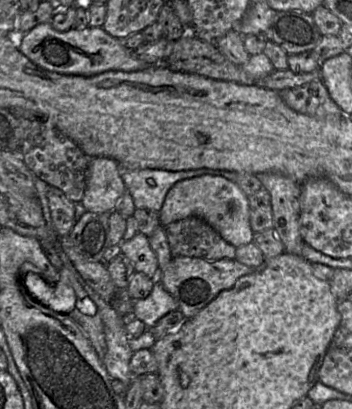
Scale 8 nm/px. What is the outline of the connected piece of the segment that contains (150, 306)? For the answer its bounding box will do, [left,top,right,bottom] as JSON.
[133,279,178,328]

